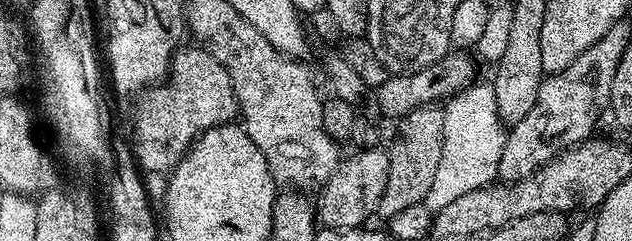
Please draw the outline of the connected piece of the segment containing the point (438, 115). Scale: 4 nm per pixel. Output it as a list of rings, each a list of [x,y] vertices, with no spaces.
[[[439,105],[419,106],[399,119],[396,139],[388,150],[388,175],[386,188],[378,211],[381,219],[387,220],[398,216],[406,208],[421,205],[434,184],[434,172],[438,160],[442,160],[442,140],[444,139],[444,112]]]

